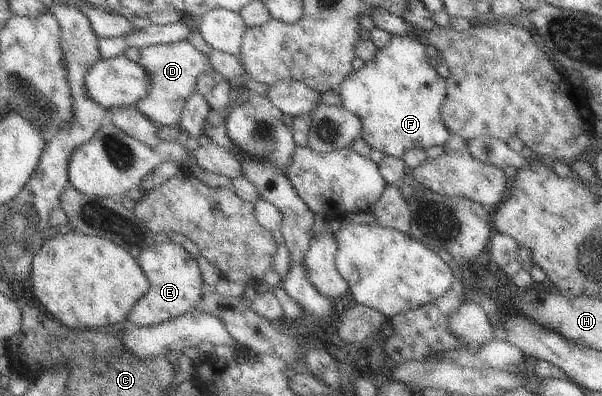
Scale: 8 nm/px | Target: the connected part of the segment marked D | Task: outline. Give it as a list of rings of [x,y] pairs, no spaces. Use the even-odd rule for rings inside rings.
[[[190,41],[150,45],[140,50],[139,63],[146,68],[148,76],[152,76],[152,88],[150,88],[150,94],[135,106],[157,126],[179,125],[187,98],[196,89],[198,76],[215,73],[210,57],[198,51]]]

